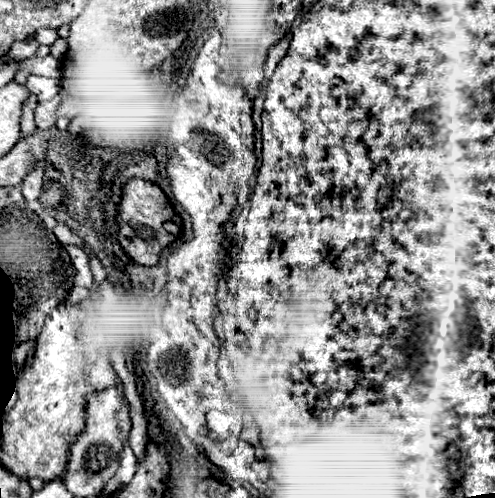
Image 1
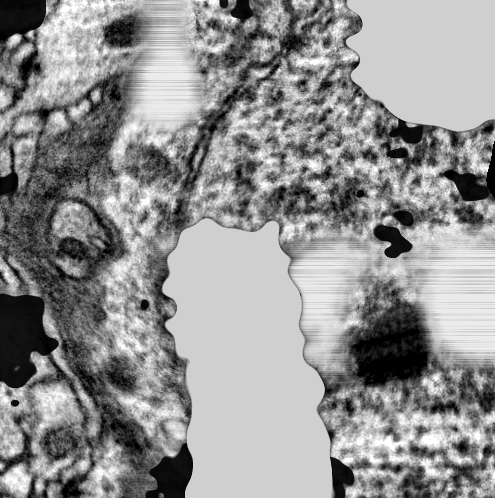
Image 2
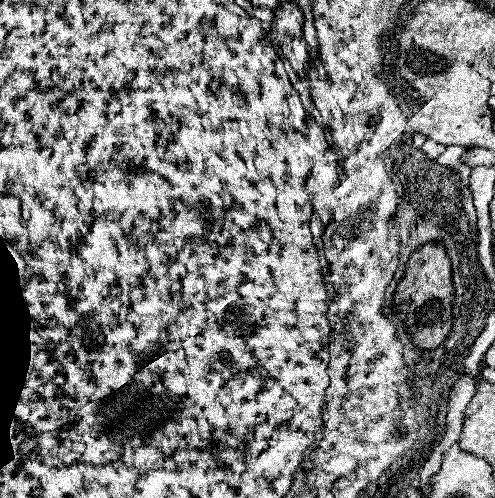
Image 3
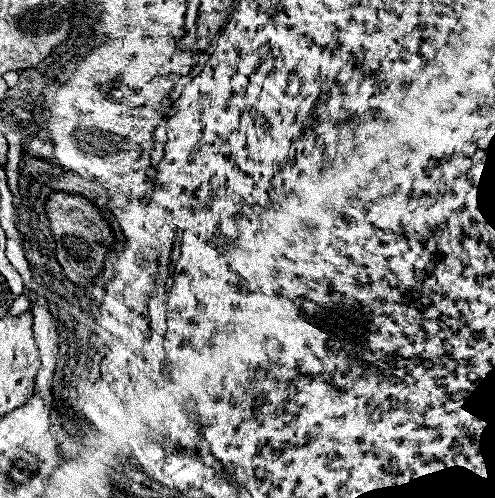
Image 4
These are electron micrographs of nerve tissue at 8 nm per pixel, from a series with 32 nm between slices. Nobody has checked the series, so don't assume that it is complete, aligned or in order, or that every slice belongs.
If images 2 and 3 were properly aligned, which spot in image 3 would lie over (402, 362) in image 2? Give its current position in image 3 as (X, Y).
(124, 428)

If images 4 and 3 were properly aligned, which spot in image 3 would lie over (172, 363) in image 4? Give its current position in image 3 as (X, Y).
(316, 393)

